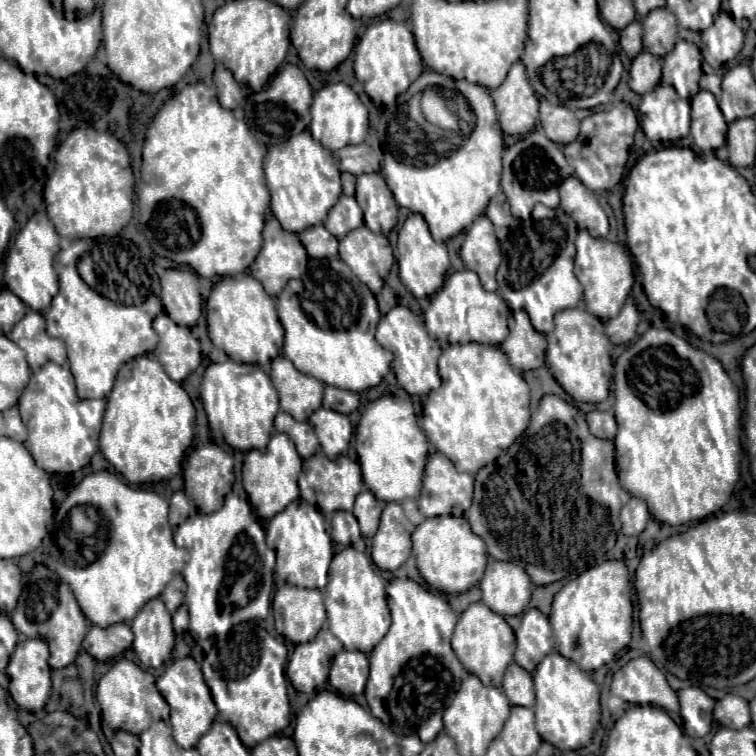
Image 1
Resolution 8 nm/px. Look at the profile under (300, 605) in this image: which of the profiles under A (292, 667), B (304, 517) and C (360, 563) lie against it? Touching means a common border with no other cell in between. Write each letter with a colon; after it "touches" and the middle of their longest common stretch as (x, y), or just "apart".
A: touches (313, 638)
B: touches (298, 586)
C: touches (323, 601)

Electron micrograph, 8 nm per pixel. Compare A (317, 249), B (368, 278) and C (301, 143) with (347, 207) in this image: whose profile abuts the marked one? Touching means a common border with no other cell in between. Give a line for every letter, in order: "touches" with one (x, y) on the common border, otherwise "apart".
A: touches (329, 231)
B: touches (350, 231)
C: touches (331, 207)

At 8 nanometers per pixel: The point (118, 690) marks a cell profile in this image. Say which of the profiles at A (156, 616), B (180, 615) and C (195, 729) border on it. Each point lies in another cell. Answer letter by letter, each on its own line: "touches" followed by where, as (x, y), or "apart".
A: touches (142, 667)
B: apart
C: touches (163, 697)

